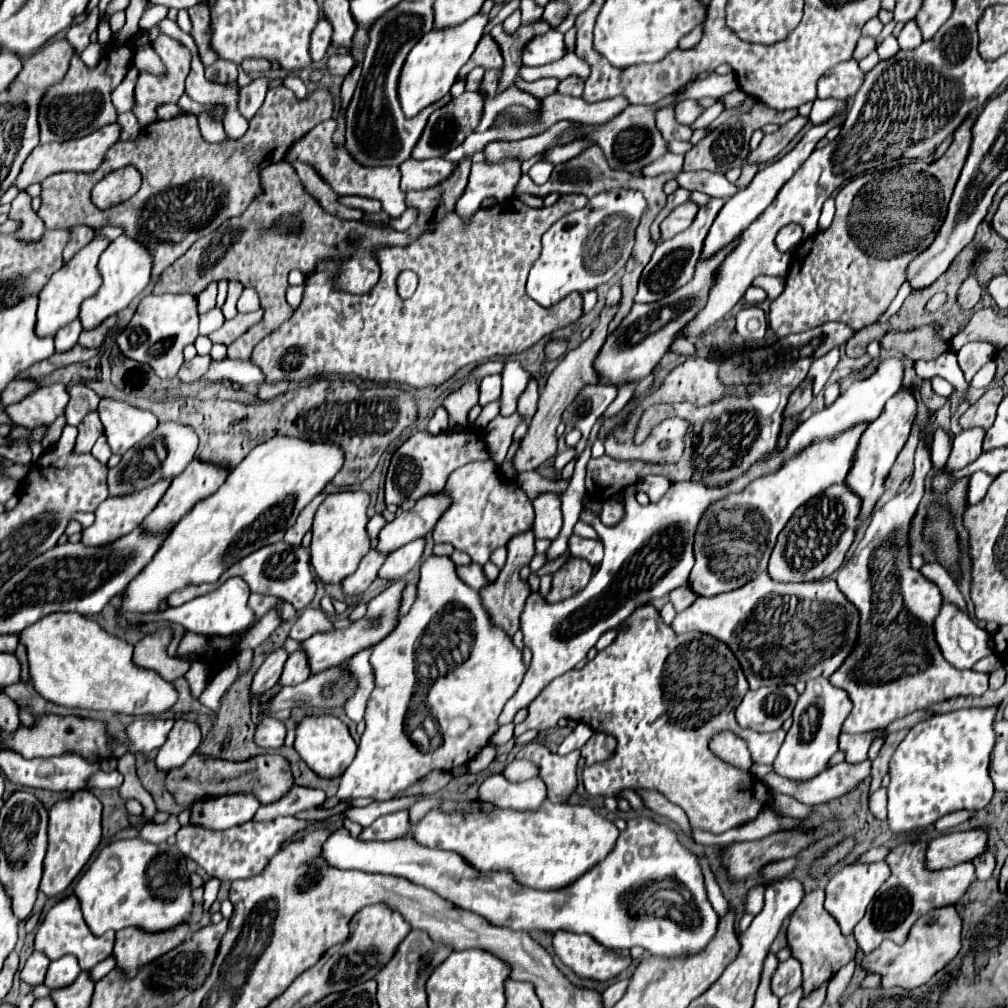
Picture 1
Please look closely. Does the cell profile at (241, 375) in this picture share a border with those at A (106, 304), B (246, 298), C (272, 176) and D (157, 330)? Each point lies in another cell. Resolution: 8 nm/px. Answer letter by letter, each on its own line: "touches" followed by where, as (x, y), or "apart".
A: apart
B: apart
C: touches (237, 358)
D: apart

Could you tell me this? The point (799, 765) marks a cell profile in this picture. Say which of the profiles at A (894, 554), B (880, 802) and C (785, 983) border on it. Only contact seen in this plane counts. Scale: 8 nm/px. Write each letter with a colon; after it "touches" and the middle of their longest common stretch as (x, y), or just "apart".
A: touches (849, 698)
B: apart
C: apart

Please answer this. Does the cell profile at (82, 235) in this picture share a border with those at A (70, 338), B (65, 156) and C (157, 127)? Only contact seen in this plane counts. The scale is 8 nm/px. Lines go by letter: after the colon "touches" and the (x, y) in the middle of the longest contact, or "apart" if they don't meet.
A: apart
B: apart
C: touches (86, 225)

